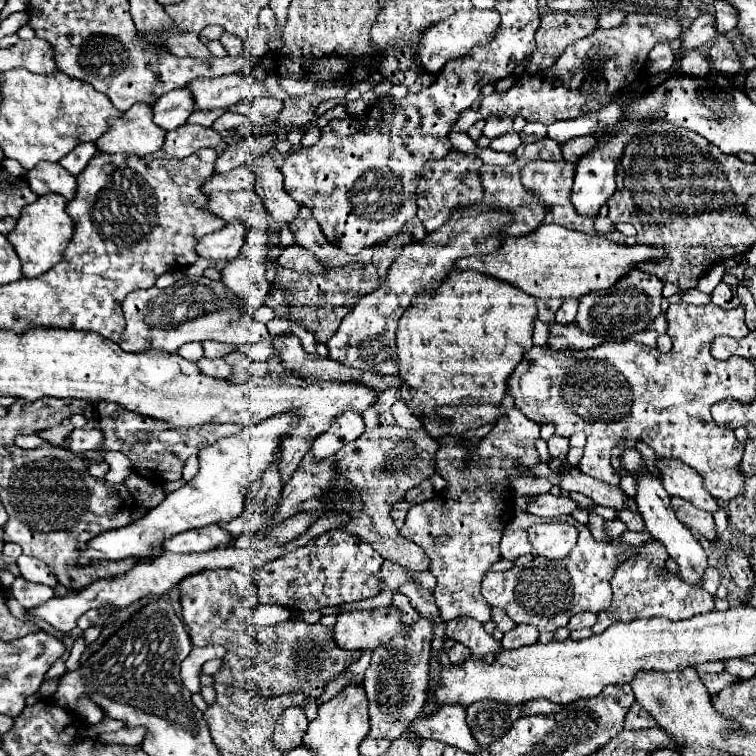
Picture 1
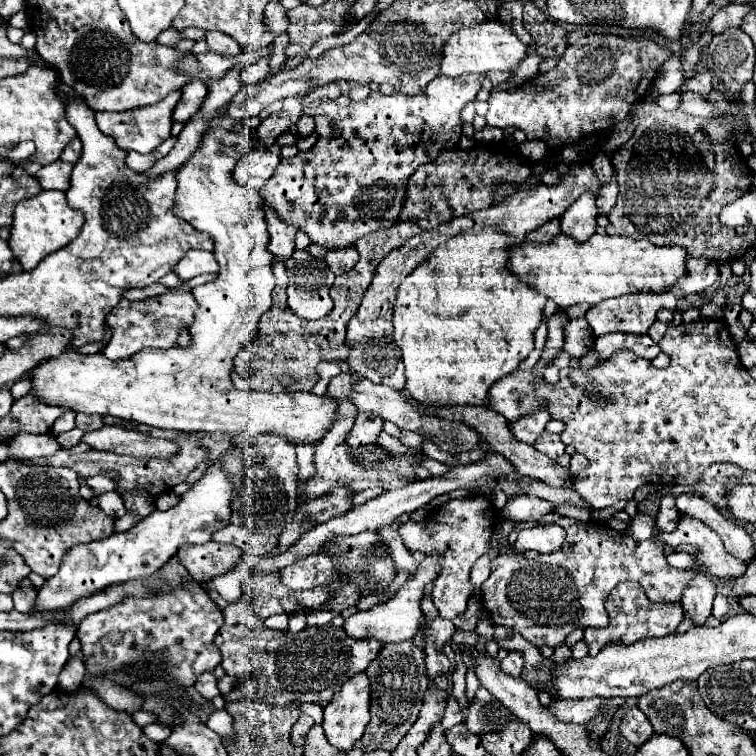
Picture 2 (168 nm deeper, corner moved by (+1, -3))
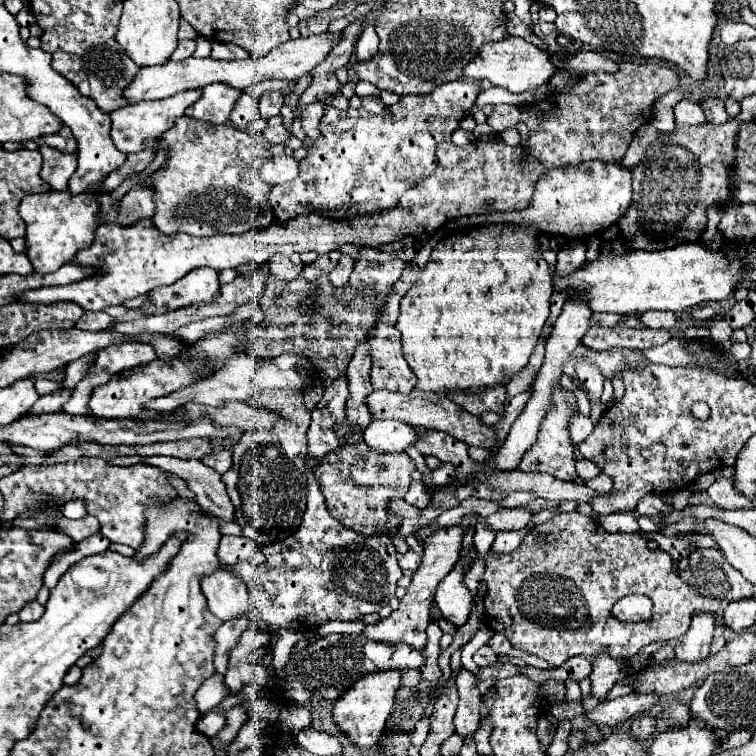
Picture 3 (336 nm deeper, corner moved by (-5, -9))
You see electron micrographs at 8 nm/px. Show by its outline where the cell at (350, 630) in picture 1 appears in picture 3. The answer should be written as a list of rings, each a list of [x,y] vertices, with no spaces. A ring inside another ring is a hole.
[[[462,518],[456,526],[440,528],[434,534],[430,534],[428,538],[424,538],[422,564],[414,572],[412,584],[408,586],[406,596],[400,600],[400,608],[394,610],[388,618],[382,618],[382,620],[378,620],[374,624],[366,624],[366,628],[362,632],[366,638],[380,640],[380,642],[404,642],[404,644],[408,644],[412,648],[424,648],[426,646],[426,626],[430,624],[430,606],[432,606],[432,600],[434,600],[434,592],[436,592],[440,580],[456,564],[456,560],[460,556],[462,536],[474,524],[476,524],[474,518]]]

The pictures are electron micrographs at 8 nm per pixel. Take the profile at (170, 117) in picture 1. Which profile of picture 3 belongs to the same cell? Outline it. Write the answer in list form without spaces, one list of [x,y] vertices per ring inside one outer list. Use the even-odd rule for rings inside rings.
[[[224,84],[204,86],[200,100],[196,100],[188,110],[186,116],[204,120],[208,124],[224,124],[240,96],[240,90]]]

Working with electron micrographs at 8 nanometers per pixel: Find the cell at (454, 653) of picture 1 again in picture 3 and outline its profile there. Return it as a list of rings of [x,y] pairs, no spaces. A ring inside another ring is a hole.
[[[460,668],[460,672],[456,674],[460,704],[458,704],[458,710],[456,710],[454,726],[456,726],[456,732],[460,736],[472,736],[480,726],[480,702],[482,702],[482,696],[478,692],[476,682],[478,680],[474,678],[474,674],[468,672],[466,668]]]

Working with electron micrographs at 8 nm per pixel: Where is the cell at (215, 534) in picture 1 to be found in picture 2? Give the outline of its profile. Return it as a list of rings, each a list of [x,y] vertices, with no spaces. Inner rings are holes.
[[[212,540],[200,546],[194,546],[194,544],[184,546],[178,552],[180,562],[186,566],[190,576],[202,586],[210,584],[216,576],[222,576],[234,570],[240,556],[242,556],[240,548],[230,548],[226,544],[214,544]]]

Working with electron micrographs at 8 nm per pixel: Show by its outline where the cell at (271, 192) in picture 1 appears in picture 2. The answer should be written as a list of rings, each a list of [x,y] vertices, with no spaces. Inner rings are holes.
[[[262,206],[262,210],[266,212],[266,222],[268,222],[268,230],[270,230],[270,244],[268,250],[278,258],[278,260],[288,260],[294,254],[294,236],[296,236],[296,228],[292,224],[286,224],[284,220],[280,220],[272,208]]]

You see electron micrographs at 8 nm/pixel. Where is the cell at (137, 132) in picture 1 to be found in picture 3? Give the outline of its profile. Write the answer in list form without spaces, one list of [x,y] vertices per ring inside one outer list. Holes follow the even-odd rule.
[[[188,90],[184,94],[176,94],[170,98],[152,100],[152,102],[130,104],[130,106],[124,106],[124,108],[112,112],[110,114],[110,118],[112,118],[110,138],[112,138],[114,146],[126,154],[140,152],[140,150],[156,150],[158,148],[156,142],[160,142],[160,134],[164,134],[164,130],[170,130],[172,122],[176,122],[176,118],[180,118],[184,114],[184,110],[190,104],[194,104],[198,98],[200,98],[200,90]]]

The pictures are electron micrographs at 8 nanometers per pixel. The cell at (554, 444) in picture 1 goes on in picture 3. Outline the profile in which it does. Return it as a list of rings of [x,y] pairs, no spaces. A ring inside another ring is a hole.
[[[554,388],[554,394],[552,394],[552,410],[546,414],[542,426],[540,426],[540,432],[538,432],[538,442],[524,454],[522,462],[518,464],[518,470],[524,470],[524,472],[546,472],[546,474],[552,474],[560,480],[574,480],[576,476],[576,468],[574,468],[574,460],[576,460],[576,452],[574,452],[574,444],[570,440],[570,434],[568,434],[568,418],[578,410],[576,406],[576,398],[570,390],[564,390],[564,388]]]

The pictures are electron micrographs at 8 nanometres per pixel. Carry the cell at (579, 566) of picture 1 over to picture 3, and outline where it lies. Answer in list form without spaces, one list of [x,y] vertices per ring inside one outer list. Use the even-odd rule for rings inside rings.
[[[560,514],[532,528],[522,544],[512,554],[488,554],[484,580],[488,592],[484,596],[484,616],[494,632],[504,634],[514,648],[544,658],[550,666],[560,666],[568,658],[580,654],[592,660],[606,646],[612,658],[630,658],[648,642],[668,642],[682,636],[690,618],[696,612],[720,614],[720,602],[692,590],[684,582],[672,564],[672,558],[664,550],[650,550],[648,542],[636,534],[608,534],[596,520],[580,514]],[[538,536],[548,536],[550,544],[540,544]],[[626,594],[646,594],[653,602],[652,620],[642,624],[624,624],[612,616],[612,606]]]

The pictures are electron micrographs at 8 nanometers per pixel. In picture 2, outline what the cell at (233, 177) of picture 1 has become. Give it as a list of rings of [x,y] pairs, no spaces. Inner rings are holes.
[[[250,150],[236,164],[236,182],[254,190],[260,190],[274,174],[280,158],[268,150]]]

